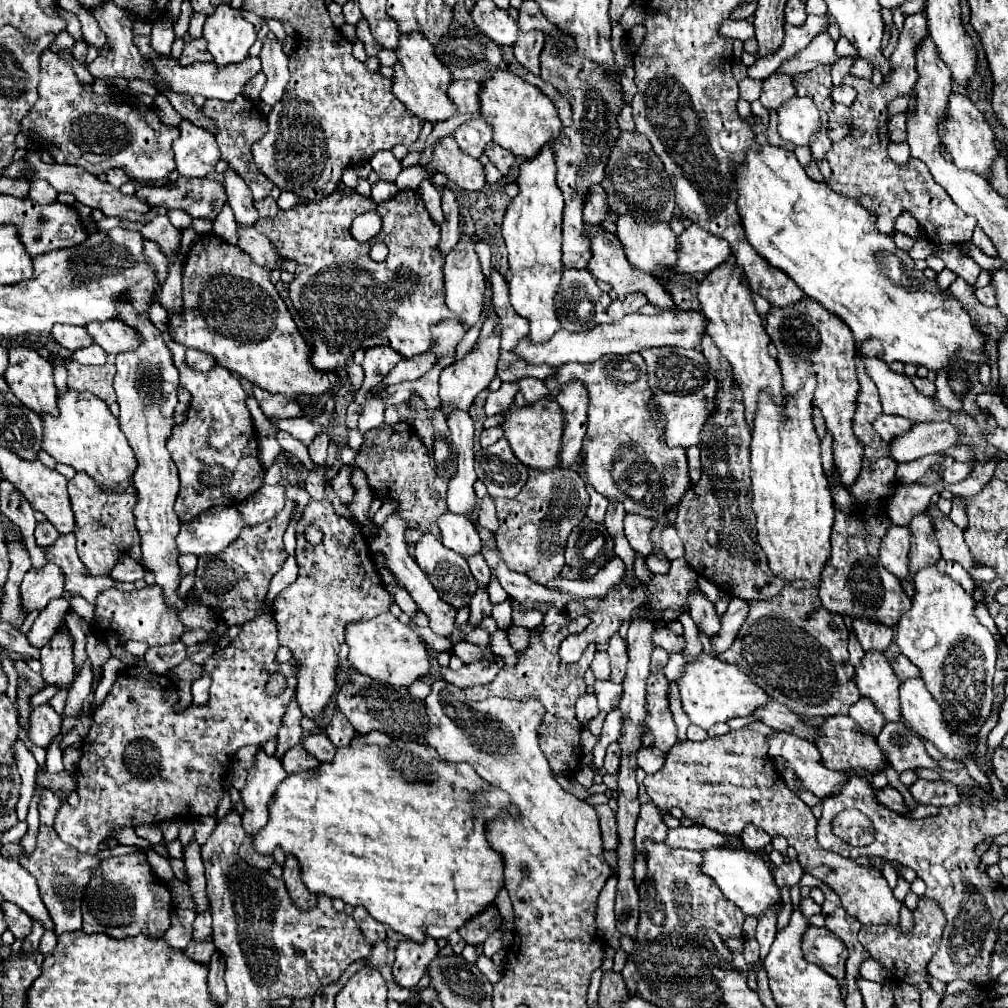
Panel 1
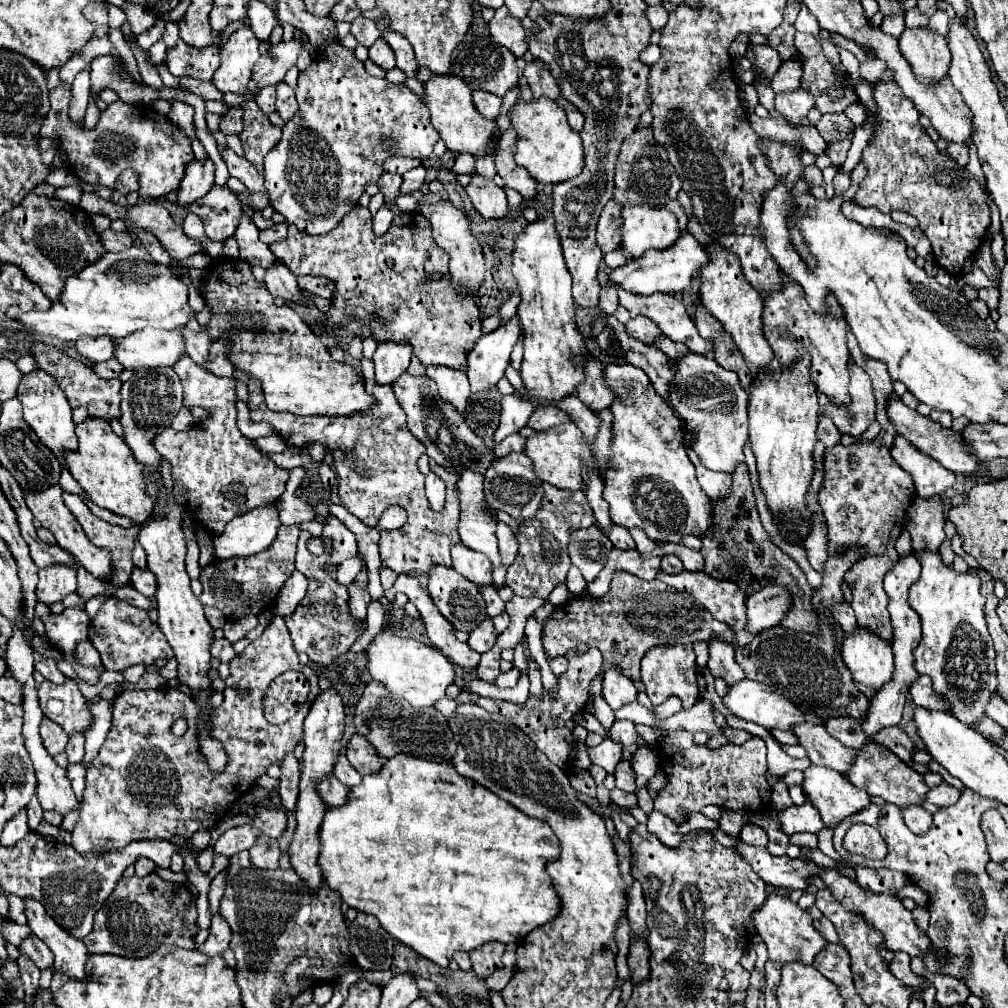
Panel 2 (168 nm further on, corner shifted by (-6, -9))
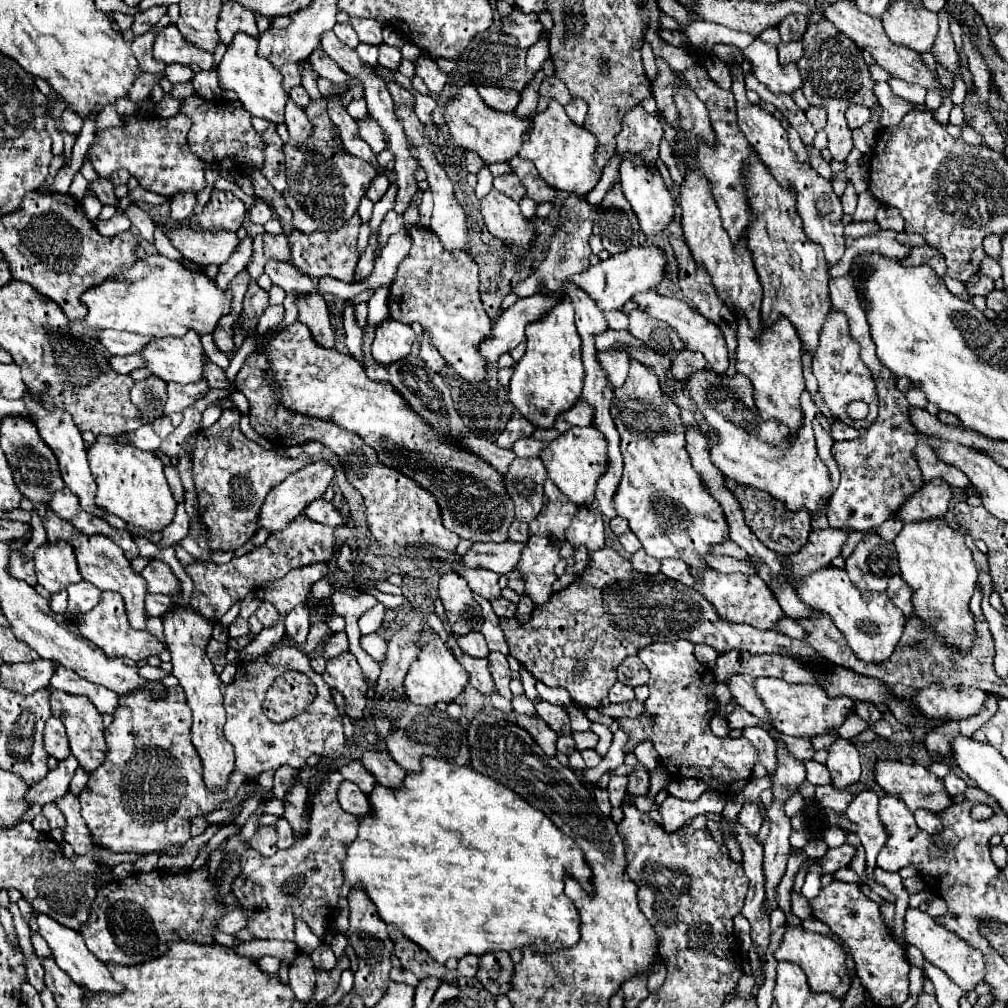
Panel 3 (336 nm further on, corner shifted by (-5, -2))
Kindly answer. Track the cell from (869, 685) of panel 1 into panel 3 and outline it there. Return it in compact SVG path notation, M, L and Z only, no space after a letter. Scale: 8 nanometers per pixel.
M832 565L806 575L794 587L796 587L794 591L802 603L806 603L810 609L816 609L832 619L832 623L844 633L850 649L854 651L854 655L858 659L862 659L866 663L882 663L892 655L894 647L898 645L898 641L902 637L906 617L890 601L890 597L886 593L858 591L858 587L854 587L854 583L848 579L846 571L832 567Z

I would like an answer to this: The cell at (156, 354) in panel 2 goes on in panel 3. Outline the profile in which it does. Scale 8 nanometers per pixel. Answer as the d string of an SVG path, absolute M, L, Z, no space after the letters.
M188 331L184 337L162 337L148 343L142 353L146 361L146 367L164 381L174 383L198 383L202 381L202 359L204 349L194 335L194 331Z

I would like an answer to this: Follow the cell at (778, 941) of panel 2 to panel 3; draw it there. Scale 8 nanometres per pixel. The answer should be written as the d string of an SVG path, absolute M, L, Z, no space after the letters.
M786 925L786 935L776 951L778 961L792 961L802 967L802 971L808 977L808 985L814 993L830 993L836 999L844 999L848 989L850 989L850 975L846 969L846 951L834 943L832 939L818 935L818 933L806 933L802 927L788 927Z

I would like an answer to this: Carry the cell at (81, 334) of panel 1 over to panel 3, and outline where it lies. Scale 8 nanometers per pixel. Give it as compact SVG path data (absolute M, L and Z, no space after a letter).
M102 331L100 343L108 349L110 355L130 355L130 353L140 353L142 347L152 339L146 339L142 335L126 333L126 331Z

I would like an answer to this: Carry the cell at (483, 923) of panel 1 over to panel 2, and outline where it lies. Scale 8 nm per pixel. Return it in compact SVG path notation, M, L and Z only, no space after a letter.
M489 942L487 946L479 946L479 950L471 950L471 962L473 962L473 970L477 972L477 976L487 978L493 970L501 968L501 954L505 952L503 942Z

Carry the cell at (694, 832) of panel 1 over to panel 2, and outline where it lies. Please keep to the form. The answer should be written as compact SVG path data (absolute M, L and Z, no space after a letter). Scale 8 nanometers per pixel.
M739 838L733 848L737 854L741 854L743 860L747 860L747 864L751 864L761 880L775 888L805 890L807 880L817 874L817 866L803 862L803 858L793 860L789 856L773 856L767 848L749 846Z

